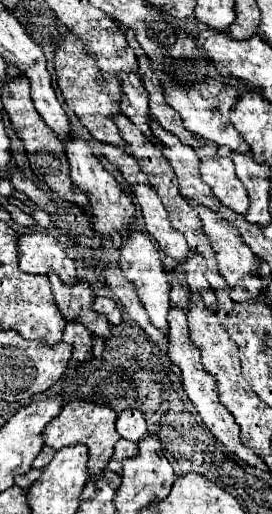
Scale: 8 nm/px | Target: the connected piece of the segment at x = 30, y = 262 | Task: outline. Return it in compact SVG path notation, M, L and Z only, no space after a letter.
M35 227L29 231L19 237L19 267L29 275L57 273L63 283L77 283L77 267L59 241Z

